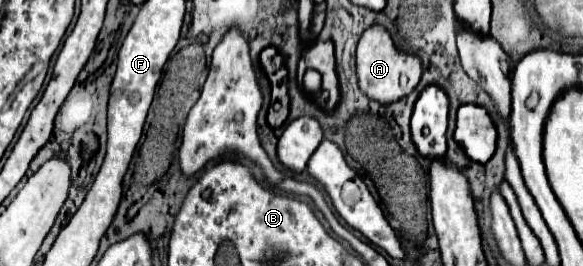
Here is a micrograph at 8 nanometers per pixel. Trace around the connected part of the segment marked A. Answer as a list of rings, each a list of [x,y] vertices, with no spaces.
[[[371,26],[363,32],[357,44],[357,80],[359,90],[365,96],[381,106],[389,106],[415,90],[421,80],[421,60],[417,56],[399,52],[383,26]]]

